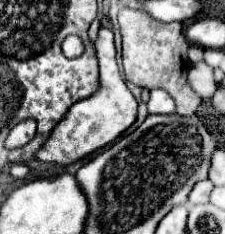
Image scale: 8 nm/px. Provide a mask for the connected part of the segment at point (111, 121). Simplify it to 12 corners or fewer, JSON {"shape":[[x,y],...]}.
{"shape":[[99,28],[99,90],[75,102],[35,158],[77,162],[119,138],[137,100]]}

